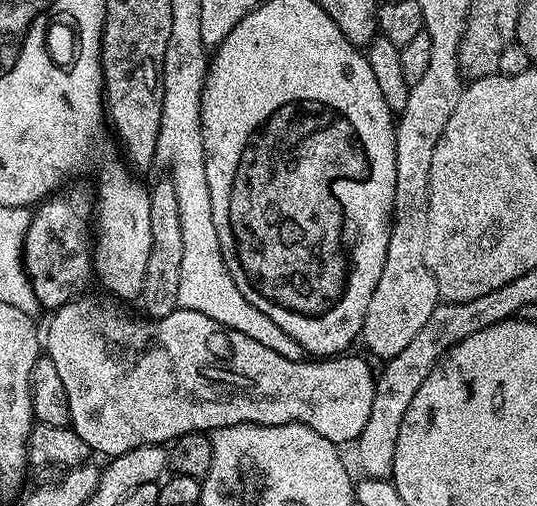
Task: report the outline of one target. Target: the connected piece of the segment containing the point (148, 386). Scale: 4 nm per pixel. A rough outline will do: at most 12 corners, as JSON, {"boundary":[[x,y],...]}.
{"boundary":[[83,293],[44,327],[105,457],[355,421],[375,372]]}

